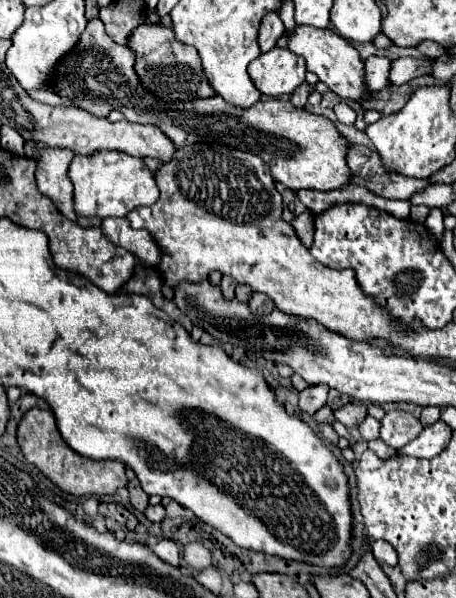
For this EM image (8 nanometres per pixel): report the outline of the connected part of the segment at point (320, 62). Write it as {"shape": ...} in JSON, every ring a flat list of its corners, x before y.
{"shape":[[297,25,297,29,289,33,287,47,293,53,305,57,307,69,313,71,319,77,319,81,323,81,341,99,351,99,351,101,359,103,359,101,365,101,371,97,371,91,365,85,365,65,357,53,357,49,347,39,339,37,335,31]]}

